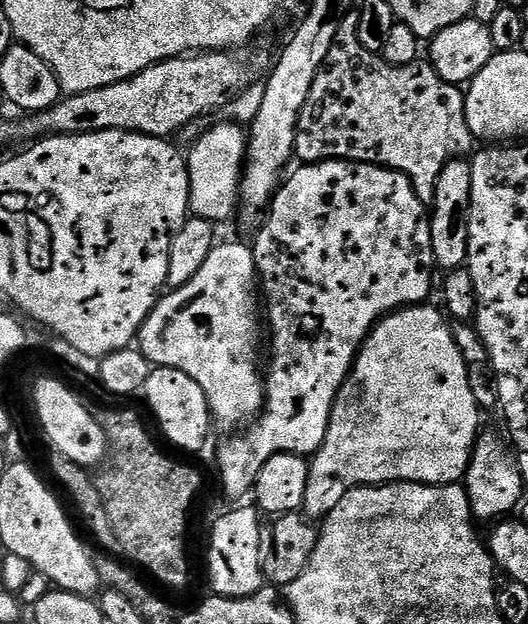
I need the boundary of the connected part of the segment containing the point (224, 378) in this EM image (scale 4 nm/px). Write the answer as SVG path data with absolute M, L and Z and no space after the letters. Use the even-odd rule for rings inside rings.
M221 241L214 246L213 252L207 257L207 261L203 261L203 269L199 269L199 273L195 273L195 277L191 277L191 281L187 281L187 285L174 287L158 298L157 304L153 306L153 311L147 316L145 324L141 326L139 332L139 350L149 358L150 364L153 367L174 367L183 373L187 373L187 377L191 377L191 381L195 381L198 383L199 389L203 389L203 393L209 402L210 416L216 422L218 419L225 427L233 427L229 429L241 429L252 423L261 414L265 406L263 371L262 368L261 371L257 368L257 303L259 307L259 276L252 246L248 242L224 243Z

